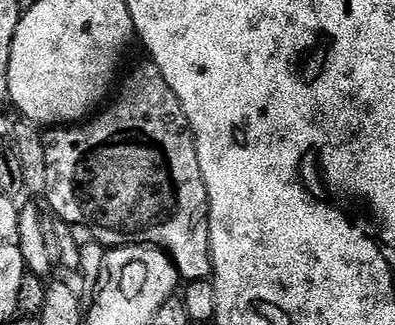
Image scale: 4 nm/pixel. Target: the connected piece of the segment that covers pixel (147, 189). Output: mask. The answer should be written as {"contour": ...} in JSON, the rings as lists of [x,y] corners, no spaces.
{"contour":[[[145,65],[136,67],[127,76],[118,99],[114,103],[111,101],[101,112],[81,124],[50,128],[43,133],[42,143],[47,156],[44,198],[50,201],[59,219],[71,226],[86,224],[92,228],[96,243],[103,247],[159,246],[170,255],[186,282],[204,282],[214,273],[214,257],[210,243],[208,192],[200,172],[200,156],[184,108],[180,100],[176,100],[176,92],[168,88],[168,80],[164,80],[160,68]]]}

